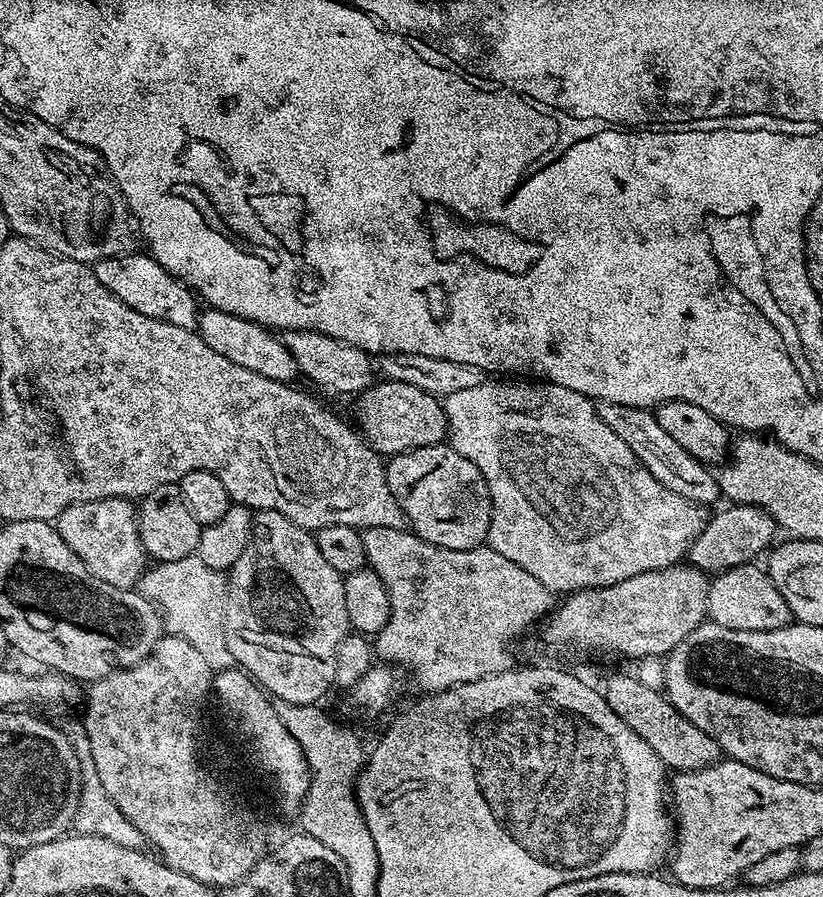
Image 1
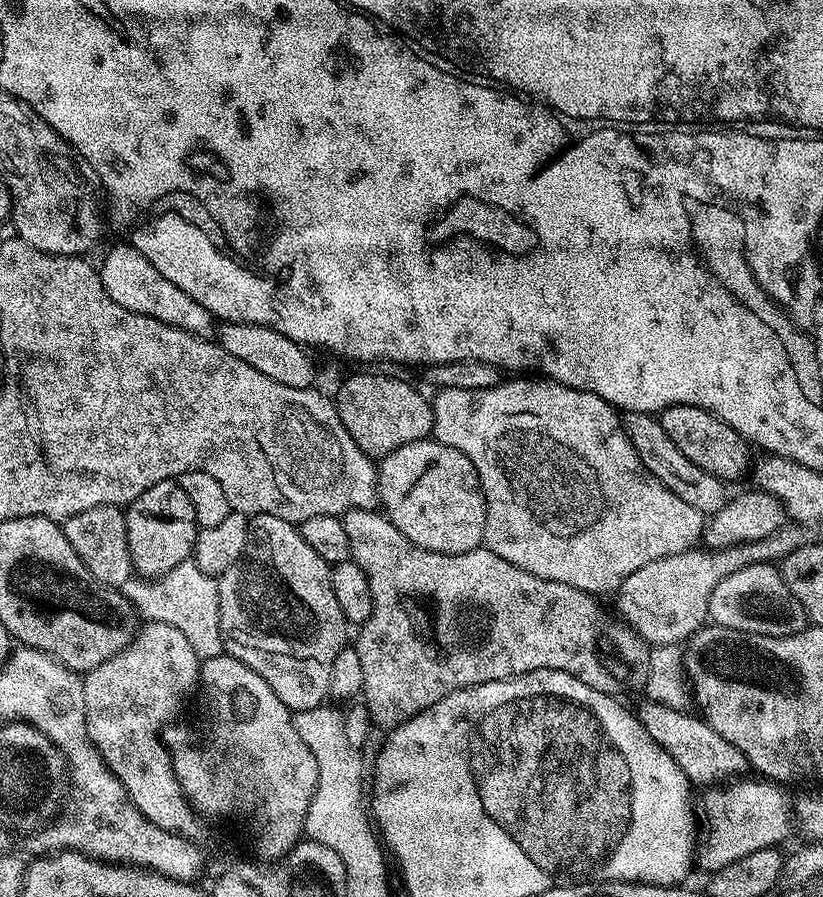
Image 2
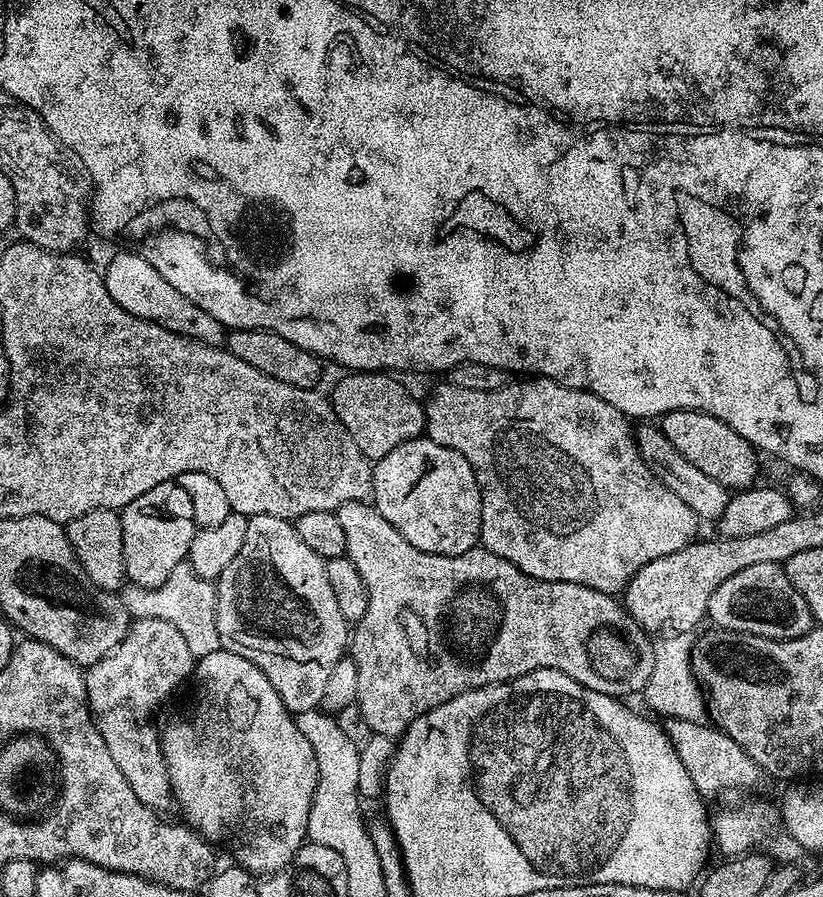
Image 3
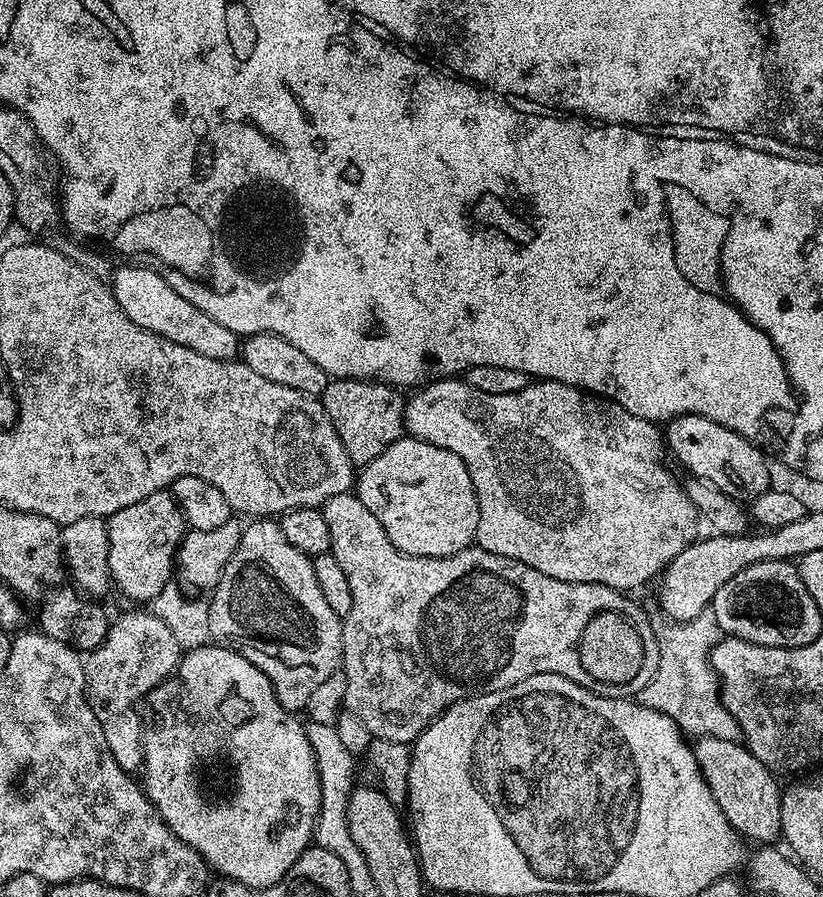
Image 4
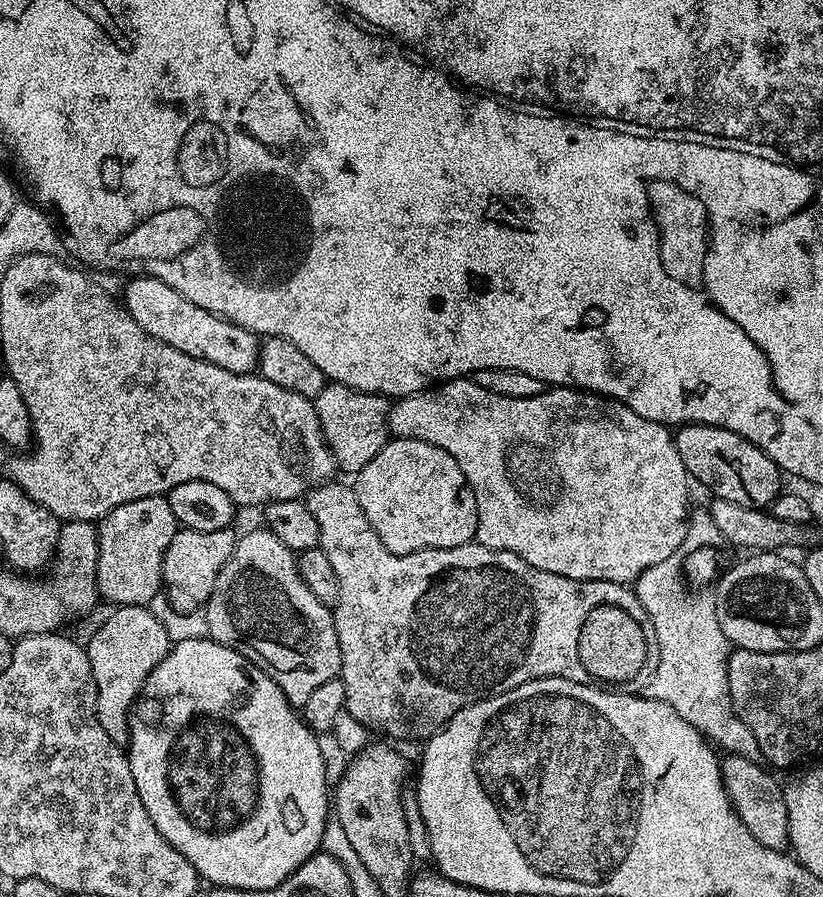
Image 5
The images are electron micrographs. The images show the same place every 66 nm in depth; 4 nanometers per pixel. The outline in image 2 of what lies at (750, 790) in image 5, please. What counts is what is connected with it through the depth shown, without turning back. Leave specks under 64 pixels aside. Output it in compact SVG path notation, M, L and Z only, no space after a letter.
M645 699L643 703L638 708L641 726L646 734L650 734L650 738L654 738L654 742L658 742L658 746L662 746L662 750L666 750L666 754L670 754L672 761L680 767L682 774L688 776L693 785L710 786L735 777L743 773L740 772L743 768L749 767L742 750L738 750L738 746L730 746L730 742L726 742L726 738L722 738L722 734L718 734L718 730L714 730L699 715L691 716L688 710L671 708L650 699Z

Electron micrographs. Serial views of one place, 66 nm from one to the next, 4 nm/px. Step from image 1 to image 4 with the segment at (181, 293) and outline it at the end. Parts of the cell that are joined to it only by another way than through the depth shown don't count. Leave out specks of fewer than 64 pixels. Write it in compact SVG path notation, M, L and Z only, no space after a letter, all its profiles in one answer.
M132 262L129 268L115 269L110 281L112 293L116 296L118 306L126 310L126 318L130 322L138 322L142 330L150 330L162 338L170 338L170 342L178 342L178 346L190 346L190 350L198 350L198 354L206 354L206 358L219 360L237 359L242 348L241 337L234 330L226 330L222 322L214 322L210 314L202 314L194 302L186 302L178 290L174 290L167 280L154 268L141 266Z

